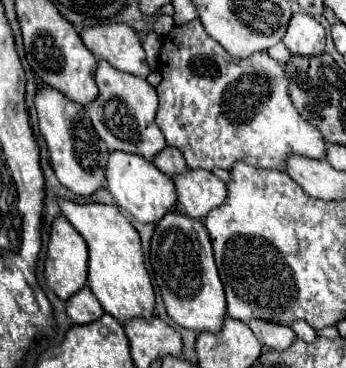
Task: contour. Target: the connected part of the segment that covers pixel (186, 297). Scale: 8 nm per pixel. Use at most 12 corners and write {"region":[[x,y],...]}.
{"region":[[164,217],[150,257],[168,315],[218,333],[224,287],[206,227]]}

